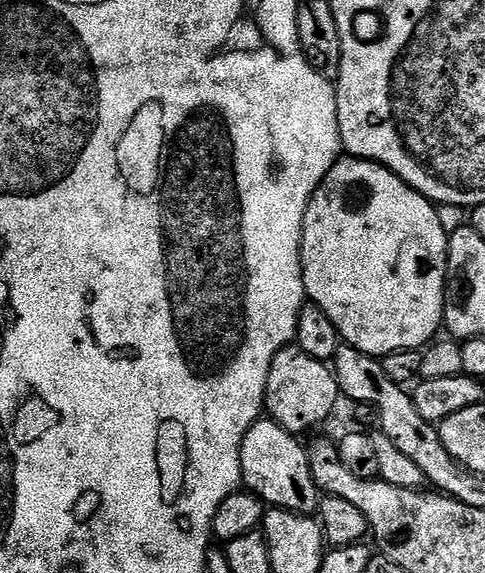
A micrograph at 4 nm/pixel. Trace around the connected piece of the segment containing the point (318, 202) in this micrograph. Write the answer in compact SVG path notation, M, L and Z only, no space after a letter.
M340 156L334 167L325 175L325 179L317 187L317 191L309 199L305 219L303 220L303 285L307 288L307 297L329 315L329 319L337 327L340 338L354 349L368 353L370 357L382 359L390 353L402 349L422 350L428 344L427 337L434 338L438 329L444 328L443 312L445 311L445 283L447 282L447 243L449 229L443 226L439 218L440 210L426 197L421 196L413 187L409 187L393 171L375 161L365 161L361 157Z

